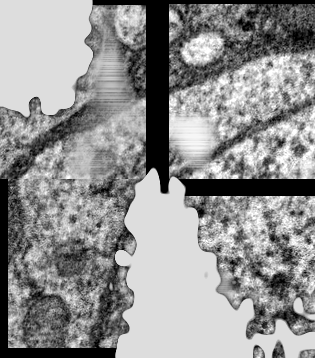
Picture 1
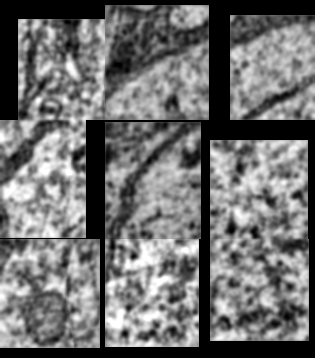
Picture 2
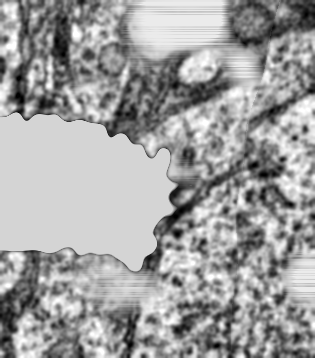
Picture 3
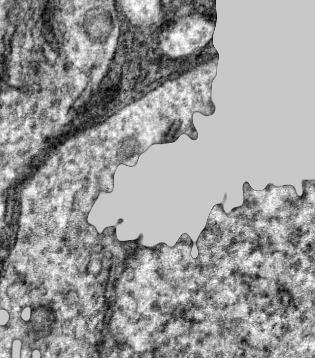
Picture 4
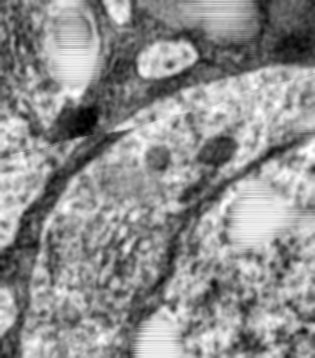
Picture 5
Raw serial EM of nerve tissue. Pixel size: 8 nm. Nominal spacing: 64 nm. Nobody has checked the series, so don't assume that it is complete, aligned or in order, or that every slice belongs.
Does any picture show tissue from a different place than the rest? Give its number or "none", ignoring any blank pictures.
none

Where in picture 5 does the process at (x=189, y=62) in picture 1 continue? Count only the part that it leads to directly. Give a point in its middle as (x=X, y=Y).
(x=163, y=58)

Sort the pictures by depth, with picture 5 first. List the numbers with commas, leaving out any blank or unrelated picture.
5, 4, 3, 2, 1

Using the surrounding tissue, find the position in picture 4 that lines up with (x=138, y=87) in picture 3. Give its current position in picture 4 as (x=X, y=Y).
(x=125, y=58)

